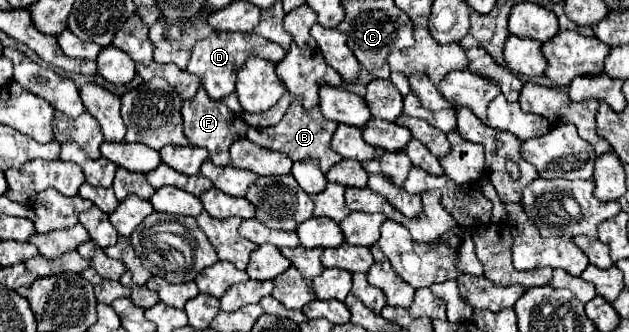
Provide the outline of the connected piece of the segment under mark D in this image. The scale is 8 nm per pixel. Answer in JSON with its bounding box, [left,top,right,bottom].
[187,32,287,100]

